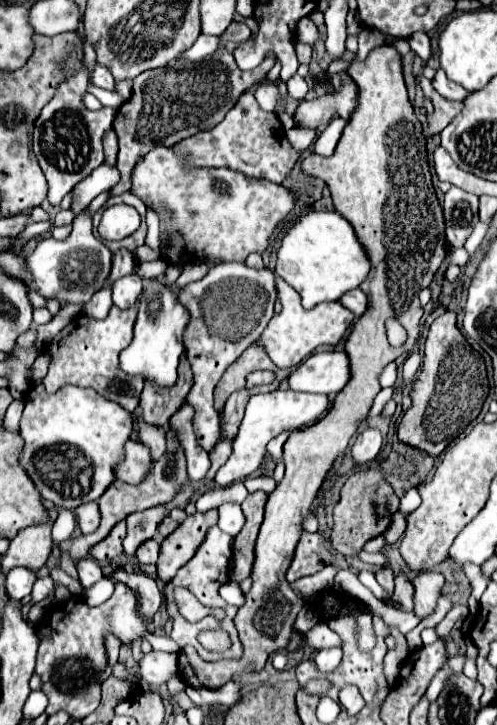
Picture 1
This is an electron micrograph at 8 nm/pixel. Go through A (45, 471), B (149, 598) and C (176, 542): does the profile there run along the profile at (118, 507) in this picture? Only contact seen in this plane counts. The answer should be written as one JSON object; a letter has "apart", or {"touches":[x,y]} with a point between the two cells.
{"A":{"touches":[105,489]},"B":"apart","C":"apart"}

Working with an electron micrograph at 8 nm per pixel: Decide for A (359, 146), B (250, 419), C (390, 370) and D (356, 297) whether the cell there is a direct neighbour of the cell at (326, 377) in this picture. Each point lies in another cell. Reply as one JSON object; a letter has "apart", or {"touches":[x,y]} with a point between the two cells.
{"A":{"touches":[349,372]},"B":{"touches":[309,392]},"C":"apart","D":"apart"}

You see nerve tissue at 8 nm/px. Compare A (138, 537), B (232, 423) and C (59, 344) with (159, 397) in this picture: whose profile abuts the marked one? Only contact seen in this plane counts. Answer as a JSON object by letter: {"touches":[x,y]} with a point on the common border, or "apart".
{"A":"apart","B":"apart","C":{"touches":[140,395]}}

